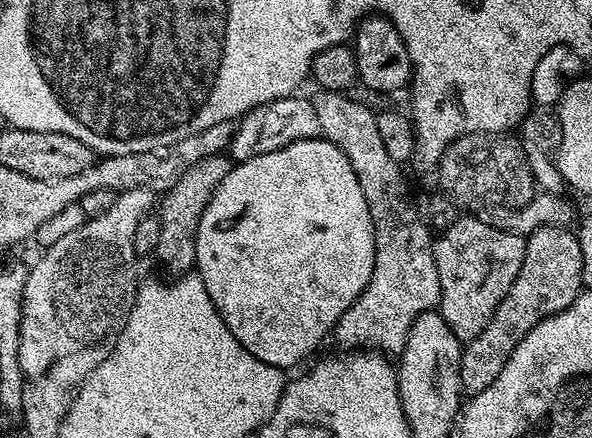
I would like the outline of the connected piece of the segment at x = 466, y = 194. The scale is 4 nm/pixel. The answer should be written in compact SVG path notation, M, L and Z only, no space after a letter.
M468 133L464 137L457 137L448 144L448 150L442 155L438 166L440 185L443 196L455 201L464 211L503 211L517 209L526 203L538 191L538 186L532 179L532 172L528 166L528 157L524 153L524 146L515 136L497 135L494 133Z

